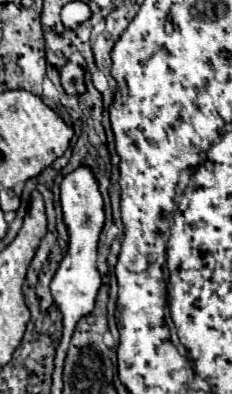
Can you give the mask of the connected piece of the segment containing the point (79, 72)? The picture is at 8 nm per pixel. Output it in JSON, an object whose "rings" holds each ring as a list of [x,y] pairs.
{"rings":[[[68,62],[62,70],[60,70],[60,82],[62,88],[66,90],[66,94],[84,94],[86,92],[86,84],[84,84],[84,74],[86,70],[78,64]]]}

